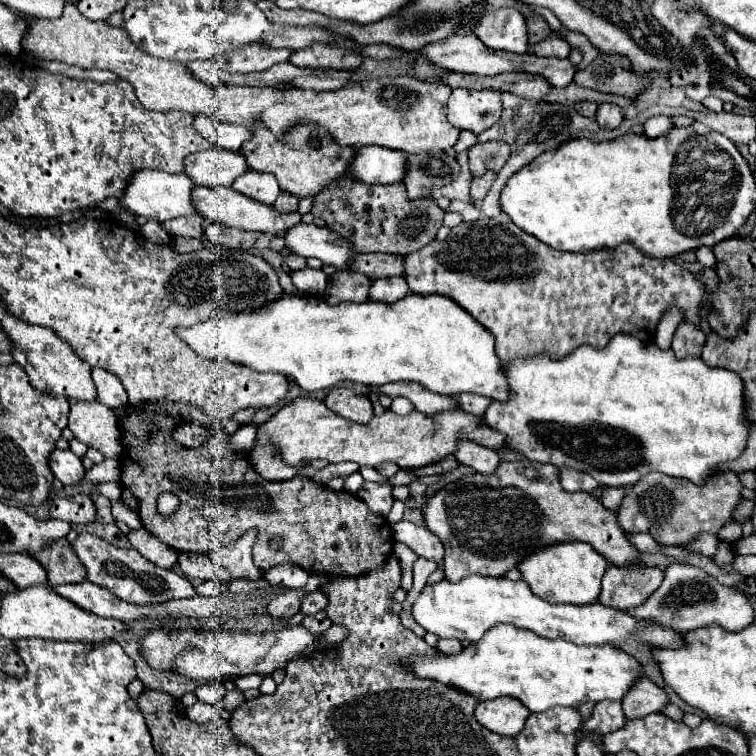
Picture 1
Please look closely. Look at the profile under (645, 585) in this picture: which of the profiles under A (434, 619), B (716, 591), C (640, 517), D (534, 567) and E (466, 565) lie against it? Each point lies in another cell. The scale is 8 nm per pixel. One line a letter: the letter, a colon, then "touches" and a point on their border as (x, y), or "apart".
A: touches (610, 607)
B: touches (649, 595)
C: apart
D: touches (601, 582)
E: touches (622, 565)

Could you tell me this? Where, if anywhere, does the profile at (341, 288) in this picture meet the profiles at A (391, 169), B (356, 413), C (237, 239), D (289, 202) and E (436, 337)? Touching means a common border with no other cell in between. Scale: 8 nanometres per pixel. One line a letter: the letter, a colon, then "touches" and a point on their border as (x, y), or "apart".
A: apart
B: apart
C: apart
D: apart
E: touches (343, 301)

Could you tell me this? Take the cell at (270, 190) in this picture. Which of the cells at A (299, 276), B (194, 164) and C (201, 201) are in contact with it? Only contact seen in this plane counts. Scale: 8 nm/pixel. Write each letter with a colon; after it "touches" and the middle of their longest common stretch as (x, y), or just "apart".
A: apart
B: touches (238, 176)
C: touches (250, 197)

